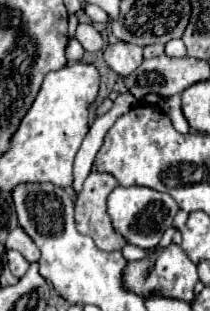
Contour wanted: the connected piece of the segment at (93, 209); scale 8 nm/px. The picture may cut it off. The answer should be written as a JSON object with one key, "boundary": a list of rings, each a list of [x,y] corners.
{"boundary":[[[92,170],[84,182],[80,196],[76,198],[76,228],[80,234],[90,236],[104,252],[122,250],[128,242],[112,226],[106,212],[106,198],[118,186],[112,174]]]}

